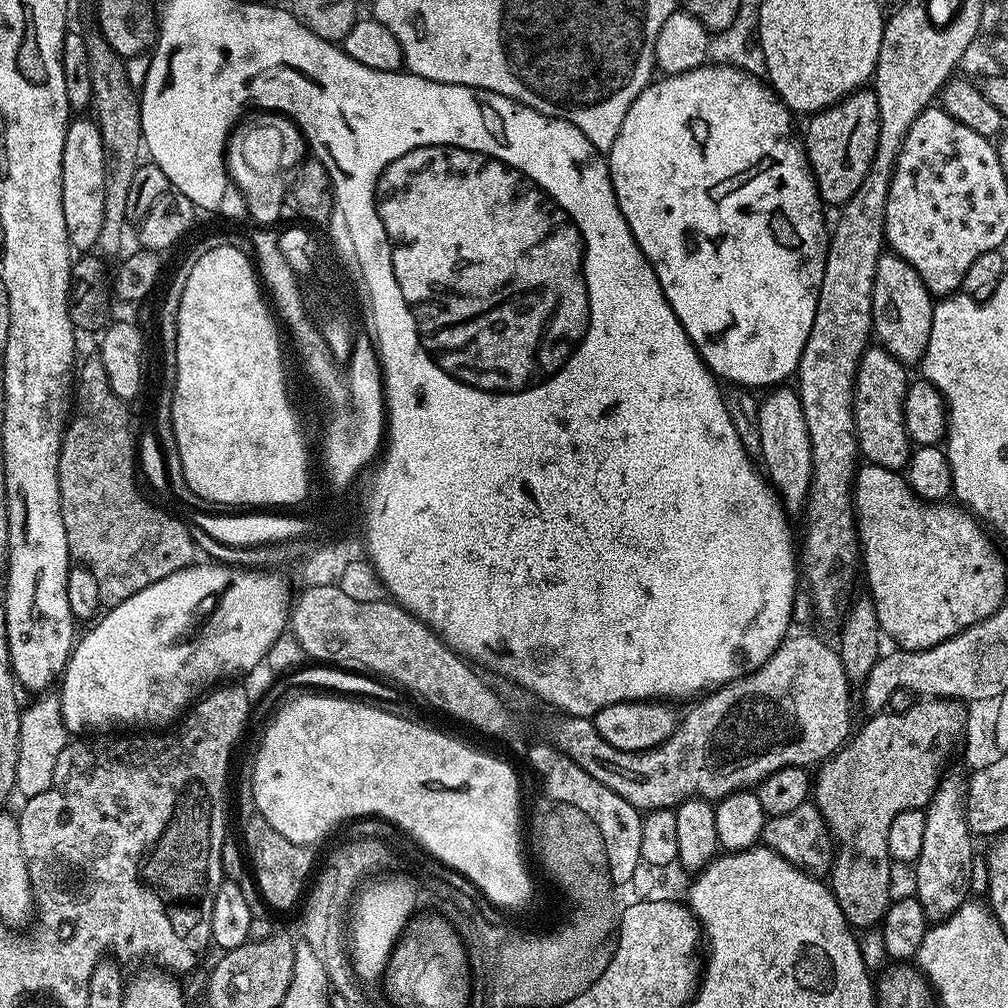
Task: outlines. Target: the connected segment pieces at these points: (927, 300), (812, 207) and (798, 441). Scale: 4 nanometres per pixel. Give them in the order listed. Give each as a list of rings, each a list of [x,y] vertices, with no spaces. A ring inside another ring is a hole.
[[[881,254],[876,267],[876,277],[872,283],[871,327],[876,327],[879,343],[901,362],[919,361],[923,355],[932,325],[933,293],[924,285],[915,266],[900,254]]]
[[[701,66],[677,76],[665,75],[653,79],[642,90],[642,94],[634,98],[628,116],[622,118],[622,130],[618,130],[618,138],[614,138],[607,162],[608,177],[612,179],[618,206],[642,254],[652,263],[654,274],[658,274],[658,282],[666,294],[669,306],[682,322],[692,345],[704,359],[704,364],[721,381],[729,380],[732,386],[744,390],[757,390],[783,385],[787,381],[784,379],[800,367],[806,338],[810,338],[810,330],[814,326],[824,267],[828,261],[829,241],[826,232],[824,236],[825,205],[820,199],[820,191],[816,189],[816,181],[812,179],[812,170],[808,166],[804,149],[797,137],[796,140],[792,137],[793,113],[785,108],[775,92],[763,83],[760,85],[758,81],[751,80],[748,74],[747,71],[731,66]]]
[[[780,386],[769,391],[765,400],[758,404],[760,414],[760,456],[768,467],[767,479],[778,493],[785,509],[795,514],[807,505],[812,490],[812,439],[808,437],[808,427],[804,417],[804,407],[799,395],[788,386]]]

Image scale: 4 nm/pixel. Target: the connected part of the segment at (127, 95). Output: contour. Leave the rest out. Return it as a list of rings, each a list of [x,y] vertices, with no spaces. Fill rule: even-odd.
[[[102,38],[91,41],[88,49],[88,79],[92,82],[91,105],[95,108],[95,120],[100,126],[104,143],[106,171],[104,174],[104,217],[102,234],[98,234],[95,251],[104,256],[116,256],[124,244],[124,223],[129,219],[126,214],[126,197],[130,194],[130,181],[136,171],[143,166],[148,156],[144,144],[140,110],[134,90],[128,83],[124,70],[125,57],[119,56]]]

